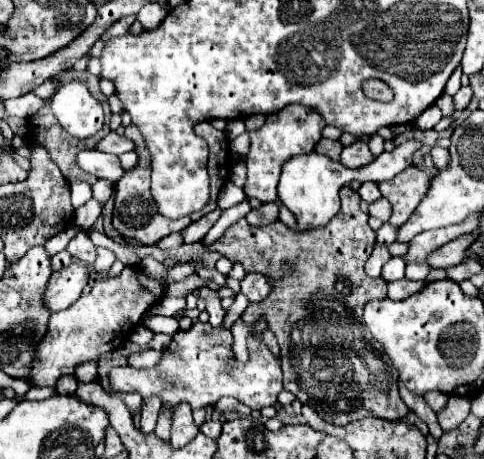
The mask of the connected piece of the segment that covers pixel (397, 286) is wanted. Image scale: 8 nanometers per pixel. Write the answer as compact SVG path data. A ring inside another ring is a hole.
M406 277L392 281L392 283L388 283L388 297L394 301L400 301L400 299L406 299L412 293L420 291L424 285L426 285L426 281L410 281Z

